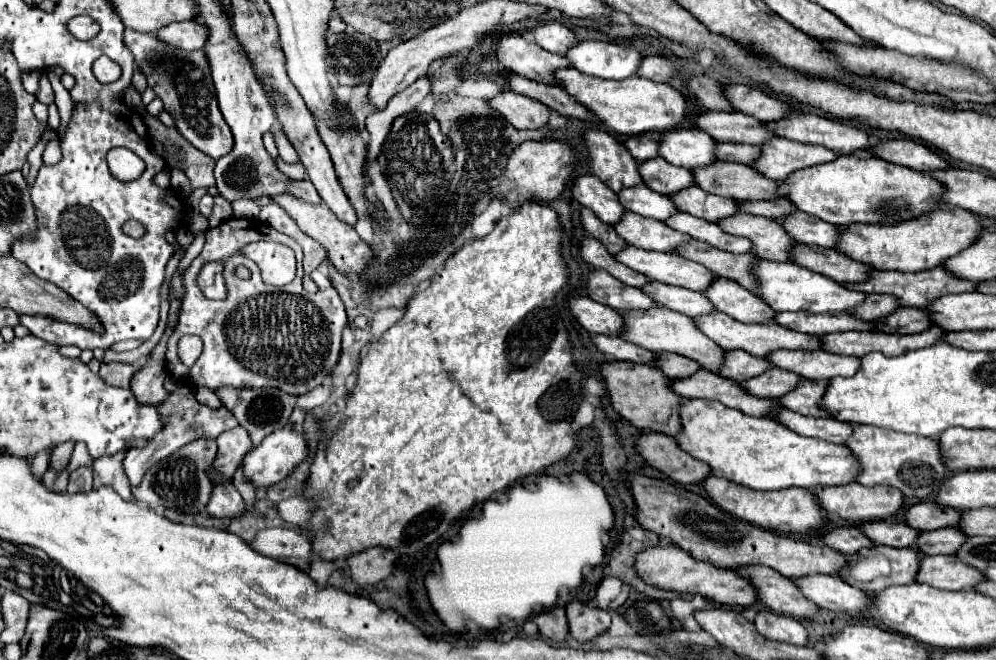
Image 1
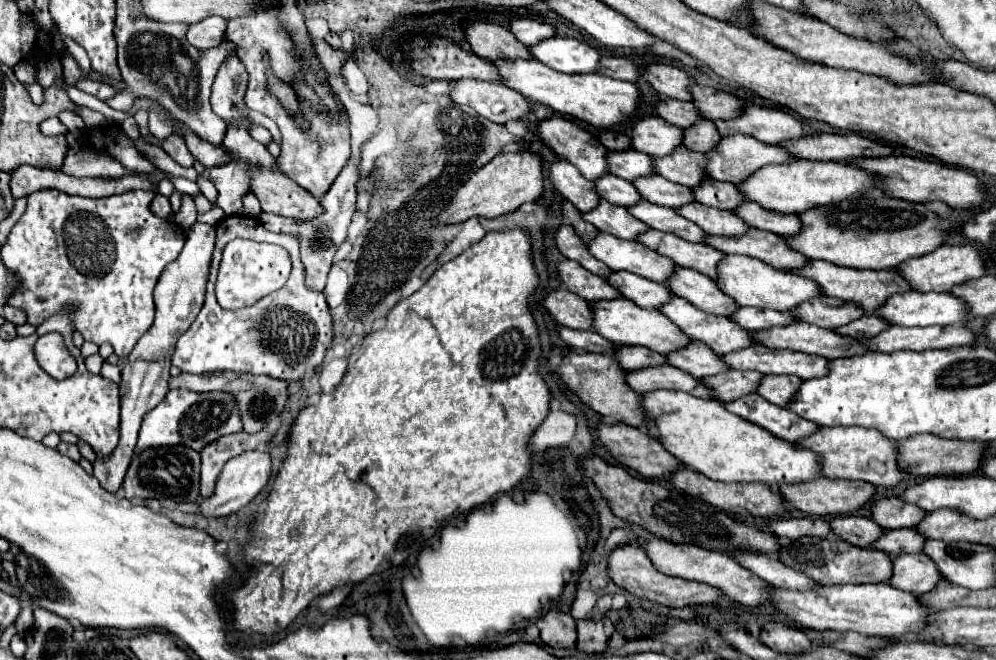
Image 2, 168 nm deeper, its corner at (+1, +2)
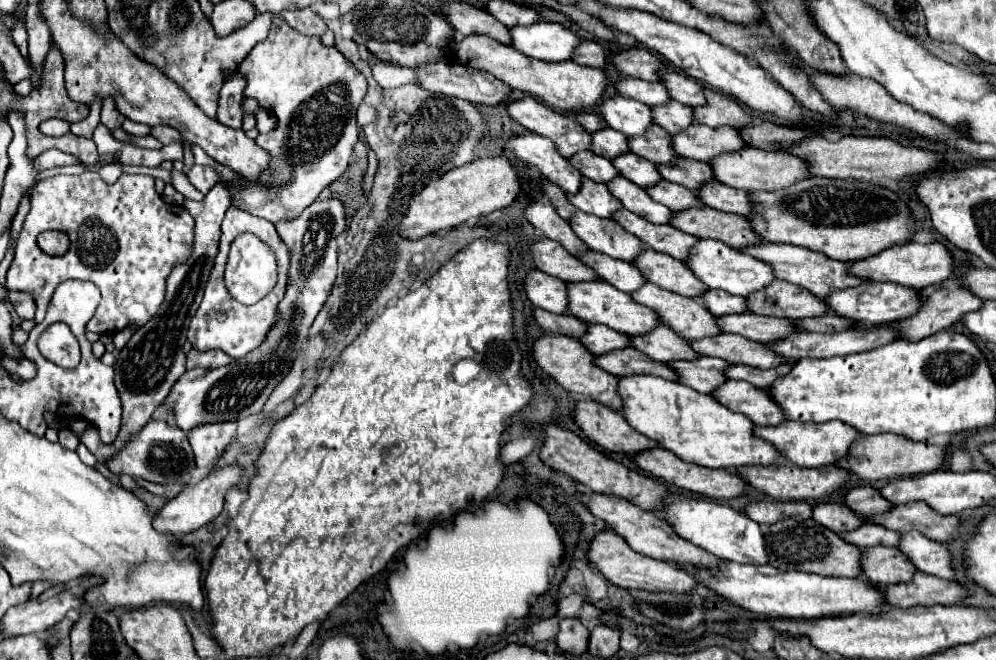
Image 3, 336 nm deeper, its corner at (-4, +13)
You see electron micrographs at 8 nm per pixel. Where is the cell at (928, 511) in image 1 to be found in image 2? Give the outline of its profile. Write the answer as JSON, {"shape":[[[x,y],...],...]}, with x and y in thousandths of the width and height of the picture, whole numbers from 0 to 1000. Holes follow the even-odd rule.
{"shape":[[[886,755],[876,770],[876,785],[890,803],[896,800],[918,800],[926,791],[930,773],[920,764],[910,764],[904,755]]]}

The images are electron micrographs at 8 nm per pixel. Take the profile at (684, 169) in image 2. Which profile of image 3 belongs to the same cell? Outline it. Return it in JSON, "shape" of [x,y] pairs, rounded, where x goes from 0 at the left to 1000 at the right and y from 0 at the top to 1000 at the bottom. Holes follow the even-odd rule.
{"shape":[[[654,189],[646,208],[630,208],[630,220],[634,229],[654,247],[674,247],[680,241],[672,220],[672,202],[662,189]]]}

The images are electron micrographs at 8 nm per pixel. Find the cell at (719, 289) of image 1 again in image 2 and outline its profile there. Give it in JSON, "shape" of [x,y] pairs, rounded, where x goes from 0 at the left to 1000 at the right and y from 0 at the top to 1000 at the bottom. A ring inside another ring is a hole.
{"shape":[[[681,406],[681,412],[671,427],[671,436],[679,448],[719,479],[735,479],[739,467],[743,467],[741,461],[737,461],[737,455],[733,455],[733,448],[723,442],[721,430],[717,430],[715,421],[709,421],[705,418],[705,412],[701,415],[693,406]]]}

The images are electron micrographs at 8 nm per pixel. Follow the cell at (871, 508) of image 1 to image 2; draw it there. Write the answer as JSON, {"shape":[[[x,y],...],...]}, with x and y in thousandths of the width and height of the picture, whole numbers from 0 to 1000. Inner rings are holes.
{"shape":[[[821,724],[805,733],[783,733],[783,745],[791,764],[797,770],[813,779],[813,782],[825,782],[825,785],[835,785],[835,782],[845,782],[845,779],[855,779],[869,764],[878,758],[880,739],[871,730],[855,730],[855,727],[835,727],[835,724]]]}

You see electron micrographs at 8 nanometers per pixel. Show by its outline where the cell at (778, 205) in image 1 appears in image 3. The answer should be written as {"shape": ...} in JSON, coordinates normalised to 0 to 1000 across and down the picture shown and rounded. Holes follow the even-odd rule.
{"shape":[[[682,238],[682,244],[678,250],[658,250],[662,256],[662,262],[666,262],[666,271],[686,280],[694,289],[702,286],[706,277],[716,271],[714,253],[710,247],[704,244],[694,244],[694,241],[686,241]]]}

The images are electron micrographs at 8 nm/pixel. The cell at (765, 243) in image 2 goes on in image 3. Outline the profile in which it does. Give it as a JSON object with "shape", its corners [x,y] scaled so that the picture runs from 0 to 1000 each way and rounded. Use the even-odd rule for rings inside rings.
{"shape":[[[702,311],[702,317],[686,317],[678,323],[674,341],[686,353],[702,362],[720,362],[736,377],[746,377],[750,371],[764,368],[762,356],[754,347],[752,335],[744,326],[724,323],[714,314]]]}

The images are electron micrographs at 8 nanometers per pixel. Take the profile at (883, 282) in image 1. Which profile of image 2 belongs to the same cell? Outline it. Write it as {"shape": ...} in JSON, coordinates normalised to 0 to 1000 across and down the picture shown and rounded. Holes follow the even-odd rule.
{"shape":[[[813,394],[809,400],[809,406],[803,409],[805,418],[811,418],[813,424],[821,427],[821,433],[825,436],[825,442],[829,448],[835,452],[843,452],[847,458],[859,458],[863,461],[869,476],[880,473],[886,461],[890,461],[890,455],[898,445],[906,445],[906,442],[914,442],[916,433],[912,430],[910,421],[906,421],[902,415],[902,409],[886,409],[886,412],[869,412],[869,409],[857,409],[857,406],[837,406],[837,400],[829,400],[825,394]]]}

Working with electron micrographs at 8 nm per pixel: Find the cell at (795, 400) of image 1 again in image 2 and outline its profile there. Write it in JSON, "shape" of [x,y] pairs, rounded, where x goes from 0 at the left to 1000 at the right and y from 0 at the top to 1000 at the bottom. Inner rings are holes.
{"shape":[[[767,570],[763,579],[761,597],[771,609],[787,618],[799,600],[799,591],[805,585],[805,573],[801,570]]]}

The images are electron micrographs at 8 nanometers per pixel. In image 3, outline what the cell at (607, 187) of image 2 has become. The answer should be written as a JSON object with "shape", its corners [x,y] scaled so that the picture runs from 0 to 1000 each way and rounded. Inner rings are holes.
{"shape":[[[581,229],[571,244],[579,259],[583,259],[585,268],[599,274],[599,277],[609,277],[609,274],[613,274],[615,268],[621,265],[619,256],[613,250],[613,244],[601,238],[593,229]]]}

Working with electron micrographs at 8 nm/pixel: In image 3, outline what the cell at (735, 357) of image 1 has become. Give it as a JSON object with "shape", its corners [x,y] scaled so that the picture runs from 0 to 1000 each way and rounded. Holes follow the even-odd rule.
{"shape":[[[664,489],[658,492],[648,508],[636,508],[634,511],[634,526],[648,535],[656,547],[664,547],[664,550],[672,550],[672,547],[680,547],[680,544],[694,547],[694,544],[702,541],[690,523],[690,514],[678,508],[674,498],[670,498]]]}

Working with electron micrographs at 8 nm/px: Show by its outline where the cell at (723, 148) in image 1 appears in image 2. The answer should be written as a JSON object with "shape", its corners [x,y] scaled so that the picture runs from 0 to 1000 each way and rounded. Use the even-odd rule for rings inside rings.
{"shape":[[[703,182],[695,194],[687,197],[687,203],[689,203],[687,221],[697,230],[705,230],[705,233],[711,233],[717,224],[721,224],[721,218],[725,212],[725,203],[721,200],[717,185],[713,185],[713,182]]]}

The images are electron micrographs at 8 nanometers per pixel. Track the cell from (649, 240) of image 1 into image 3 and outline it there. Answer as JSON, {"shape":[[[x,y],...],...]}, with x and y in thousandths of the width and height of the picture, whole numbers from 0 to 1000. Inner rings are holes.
{"shape":[[[589,268],[583,271],[583,283],[579,292],[571,292],[569,302],[573,311],[577,311],[581,320],[595,323],[599,329],[613,329],[617,317],[623,317],[623,308],[611,292],[609,280],[597,277]]]}

